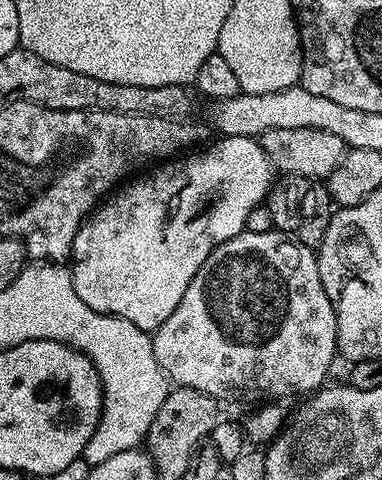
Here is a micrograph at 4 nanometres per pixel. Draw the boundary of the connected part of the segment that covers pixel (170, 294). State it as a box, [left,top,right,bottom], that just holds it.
[69,136,273,329]

